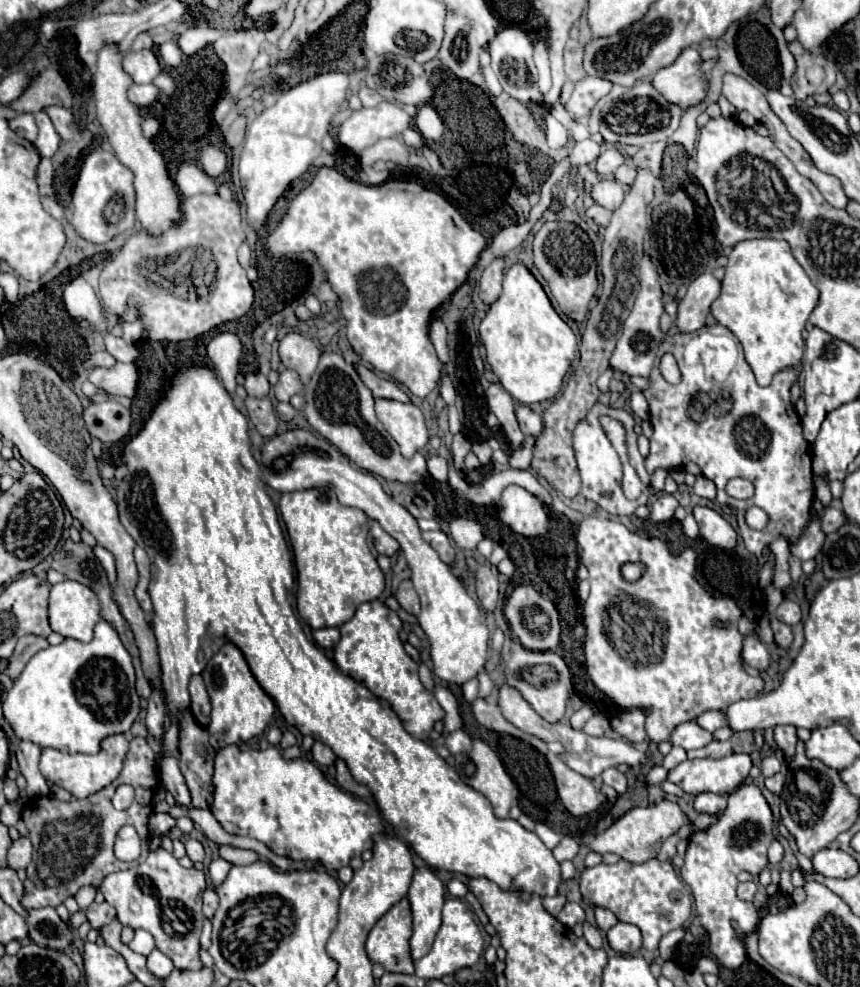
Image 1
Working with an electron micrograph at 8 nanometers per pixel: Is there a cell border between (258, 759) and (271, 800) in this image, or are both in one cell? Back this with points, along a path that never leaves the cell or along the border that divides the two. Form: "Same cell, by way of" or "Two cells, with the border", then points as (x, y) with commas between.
Same cell, by way of (267, 785)

